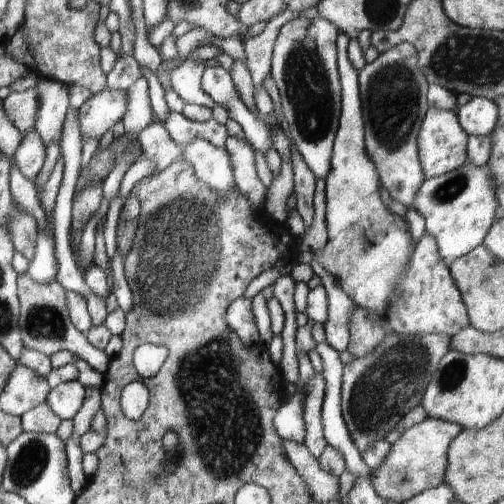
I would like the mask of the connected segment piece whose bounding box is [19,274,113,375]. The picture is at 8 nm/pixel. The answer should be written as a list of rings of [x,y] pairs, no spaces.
[[[24,274],[19,279],[19,298],[21,299],[21,330],[23,342],[28,349],[42,351],[54,357],[61,351],[71,351],[86,360],[98,372],[106,375],[112,367],[113,359],[102,350],[95,348],[73,322],[70,311],[69,291],[58,281],[51,286],[39,284],[30,274]]]

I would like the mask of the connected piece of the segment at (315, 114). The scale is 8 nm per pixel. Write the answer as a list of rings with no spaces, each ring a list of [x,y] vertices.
[[[298,17],[286,22],[274,46],[272,56],[272,70],[270,72],[276,89],[281,99],[281,110],[288,124],[291,139],[299,149],[299,154],[304,158],[308,169],[314,174],[315,179],[325,181],[330,171],[333,145],[339,121],[341,118],[341,85],[337,72],[337,28],[323,17],[309,20]]]

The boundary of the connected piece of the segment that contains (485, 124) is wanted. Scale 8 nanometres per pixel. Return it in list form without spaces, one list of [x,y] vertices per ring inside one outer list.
[[[483,97],[472,98],[460,108],[457,116],[460,127],[469,136],[490,137],[499,124],[498,106]]]

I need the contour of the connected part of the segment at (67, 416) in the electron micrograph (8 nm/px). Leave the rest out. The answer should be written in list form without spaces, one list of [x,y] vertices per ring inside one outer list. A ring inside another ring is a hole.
[[[73,381],[53,390],[50,404],[64,421],[74,421],[84,409],[86,398],[87,387],[81,381]]]

